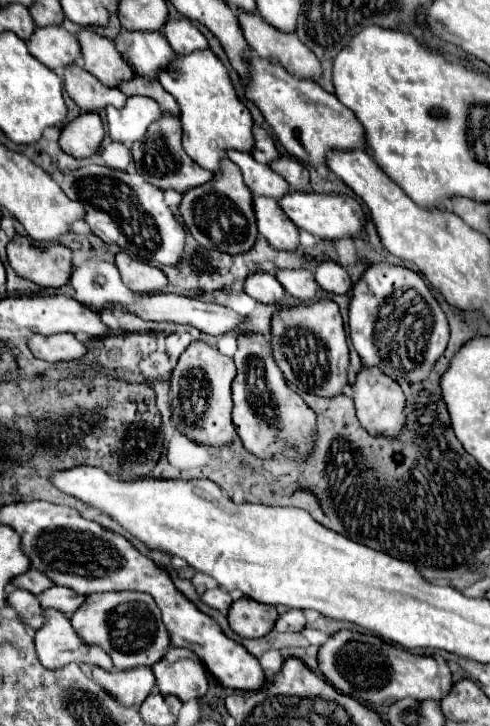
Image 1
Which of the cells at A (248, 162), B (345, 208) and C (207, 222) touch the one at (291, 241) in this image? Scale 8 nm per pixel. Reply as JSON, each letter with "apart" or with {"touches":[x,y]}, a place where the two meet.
{"A":{"touches":[265,196]},"B":{"touches":[286,214]},"C":{"touches":[254,215]}}

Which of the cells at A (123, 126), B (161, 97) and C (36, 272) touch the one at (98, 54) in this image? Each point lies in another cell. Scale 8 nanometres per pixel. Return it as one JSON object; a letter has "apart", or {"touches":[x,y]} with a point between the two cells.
{"A":"apart","B":{"touches":[126,80]},"C":"apart"}

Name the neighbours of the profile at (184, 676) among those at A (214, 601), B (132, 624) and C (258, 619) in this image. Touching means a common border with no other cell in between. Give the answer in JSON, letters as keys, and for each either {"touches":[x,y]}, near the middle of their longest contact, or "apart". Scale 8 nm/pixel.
{"A":"apart","B":{"touches":[162,656]},"C":"apart"}

